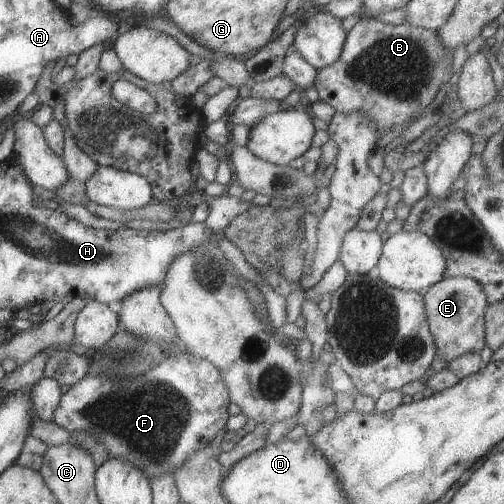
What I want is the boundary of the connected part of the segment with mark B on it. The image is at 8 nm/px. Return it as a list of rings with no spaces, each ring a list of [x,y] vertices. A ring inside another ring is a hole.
[[[359,18],[346,32],[341,52],[335,62],[316,69],[313,85],[319,100],[332,106],[335,111],[361,111],[376,126],[380,136],[383,136],[393,126],[408,121],[413,112],[416,115],[413,121],[433,112],[434,98],[438,97],[437,92],[440,92],[438,88],[450,77],[451,53],[446,53],[435,31],[414,27],[405,22],[402,25],[390,25],[375,19]]]

